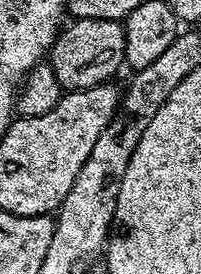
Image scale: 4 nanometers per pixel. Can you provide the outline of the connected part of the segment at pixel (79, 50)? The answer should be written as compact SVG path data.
M72 19L55 37L49 53L49 63L53 74L57 74L57 82L65 90L80 92L98 84L106 84L112 79L111 75L125 61L125 34L123 25L117 20L88 20Z

